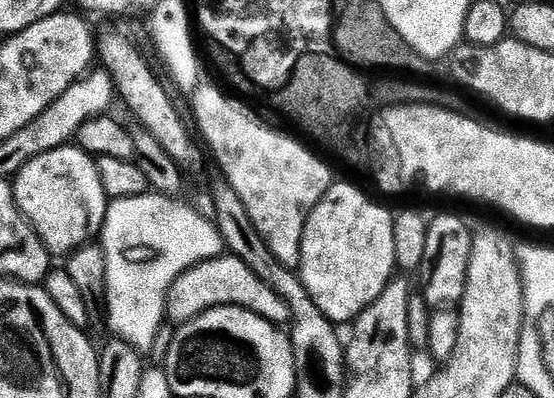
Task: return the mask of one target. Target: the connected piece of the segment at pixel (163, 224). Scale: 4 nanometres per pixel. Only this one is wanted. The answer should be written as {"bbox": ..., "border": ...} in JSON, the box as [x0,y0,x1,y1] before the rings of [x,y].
{"bbox":[100,194,224,354],"border":[[[145,194],[140,196],[124,197],[122,199],[111,199],[106,209],[106,220],[102,224],[102,230],[100,233],[100,246],[104,250],[106,255],[106,281],[108,284],[140,284],[140,292],[148,292],[144,294],[146,300],[150,300],[146,306],[140,306],[140,320],[138,320],[138,328],[122,328],[118,331],[117,335],[130,341],[134,348],[138,349],[139,352],[146,354],[148,350],[158,340],[158,331],[161,330],[162,324],[166,320],[166,295],[168,290],[172,286],[172,282],[176,282],[176,278],[180,278],[180,274],[184,274],[190,268],[195,268],[198,264],[204,263],[206,260],[215,260],[216,257],[223,255],[224,245],[222,236],[218,232],[218,227],[215,221],[211,219],[209,215],[201,216],[196,209],[190,204],[185,204],[181,198],[175,198],[173,195],[161,195],[161,194]]]}

